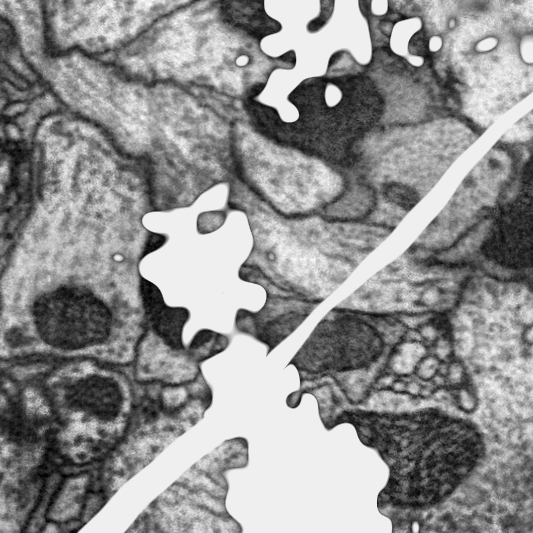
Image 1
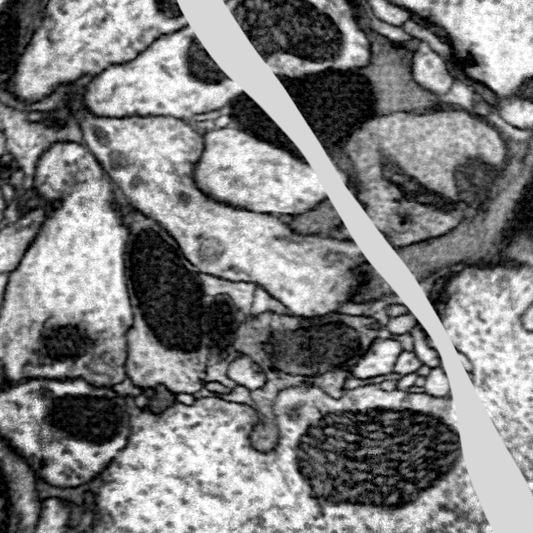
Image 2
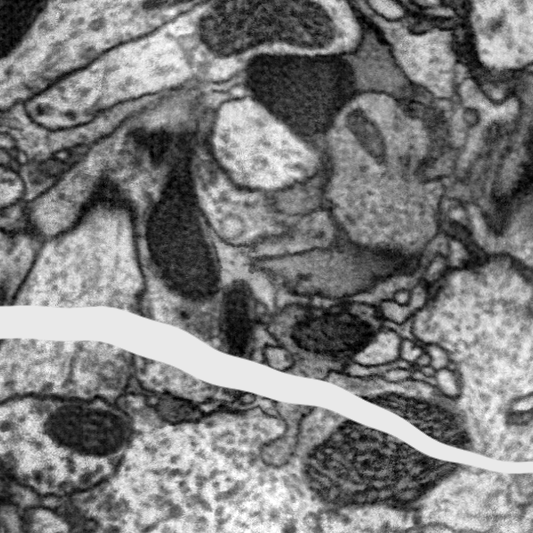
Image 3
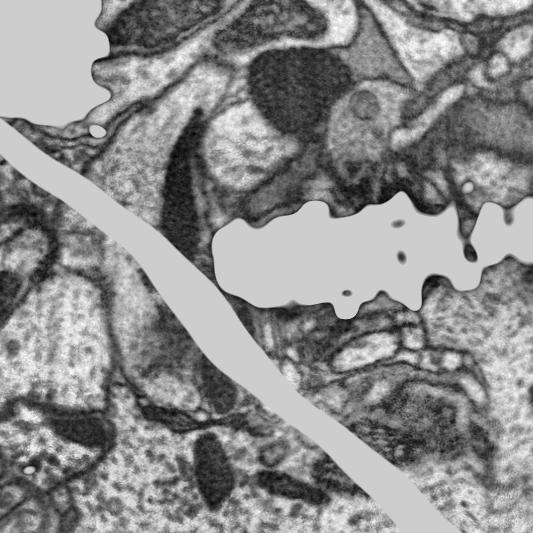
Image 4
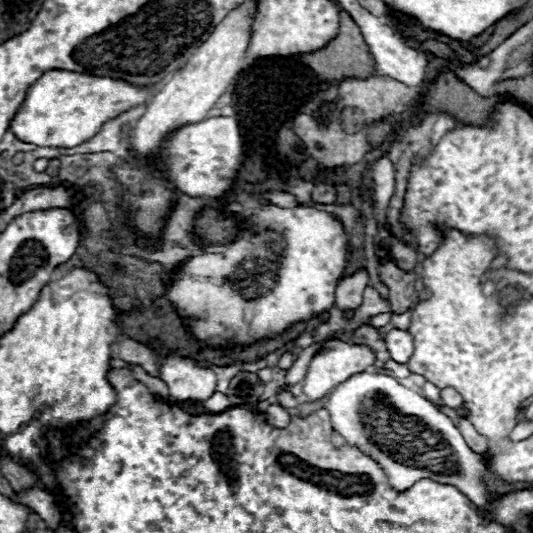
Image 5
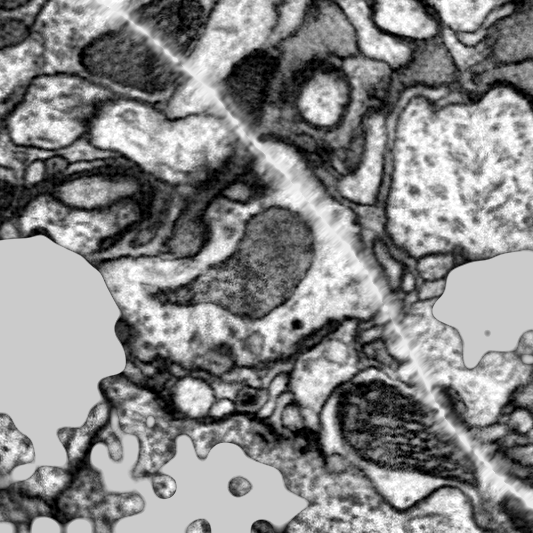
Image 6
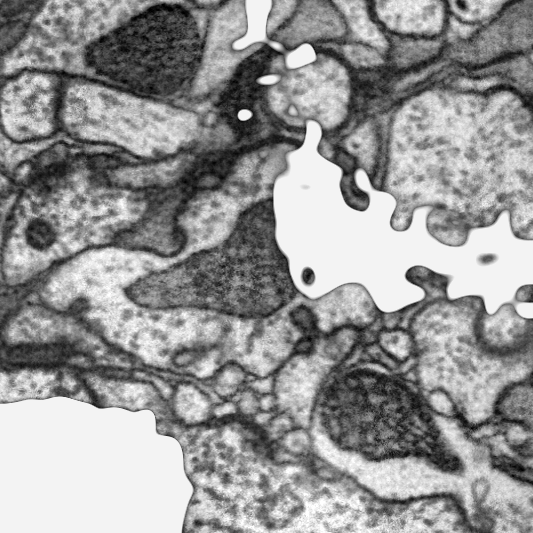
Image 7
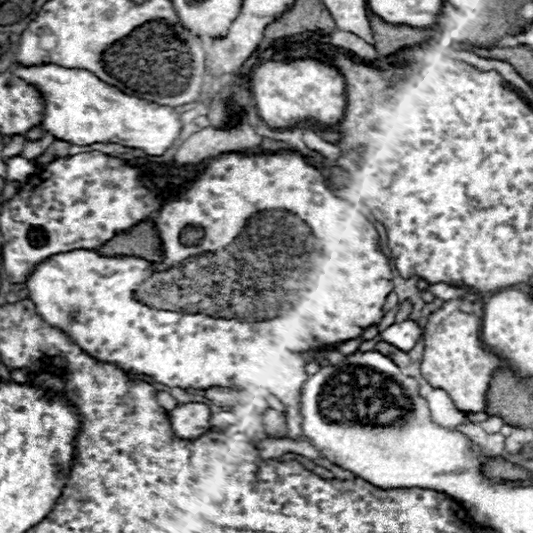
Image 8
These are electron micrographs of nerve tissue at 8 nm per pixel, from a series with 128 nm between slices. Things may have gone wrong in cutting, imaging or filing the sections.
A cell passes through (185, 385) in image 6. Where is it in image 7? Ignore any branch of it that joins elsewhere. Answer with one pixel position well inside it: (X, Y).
(190, 406)

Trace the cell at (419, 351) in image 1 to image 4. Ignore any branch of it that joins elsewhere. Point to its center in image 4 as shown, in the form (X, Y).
(369, 350)

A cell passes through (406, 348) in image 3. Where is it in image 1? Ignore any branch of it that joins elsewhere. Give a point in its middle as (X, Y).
(431, 366)

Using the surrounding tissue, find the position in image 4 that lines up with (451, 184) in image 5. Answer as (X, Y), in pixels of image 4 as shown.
(457, 177)

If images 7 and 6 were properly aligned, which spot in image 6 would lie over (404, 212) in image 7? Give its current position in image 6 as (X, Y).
(401, 208)

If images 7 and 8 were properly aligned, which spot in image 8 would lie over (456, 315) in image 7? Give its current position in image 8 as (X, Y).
(459, 310)

